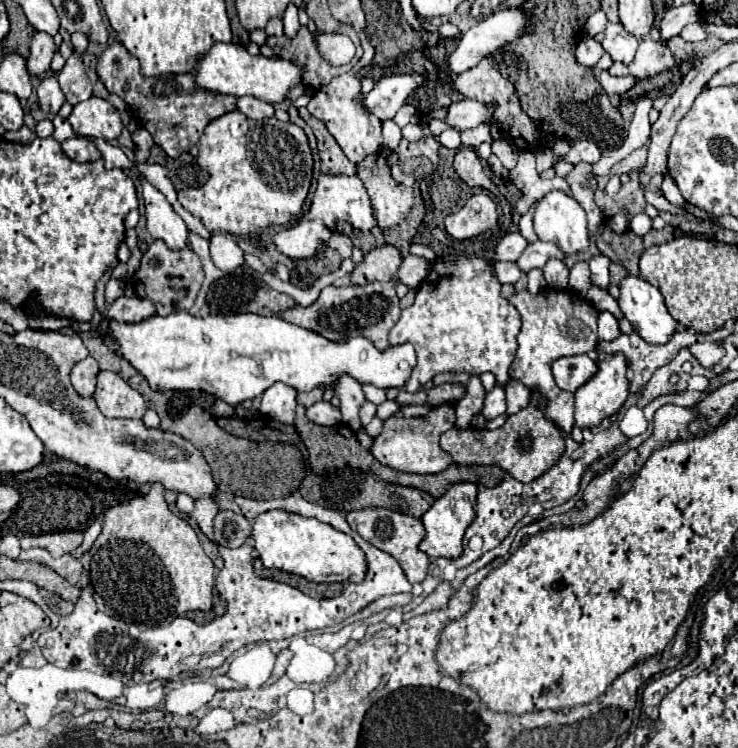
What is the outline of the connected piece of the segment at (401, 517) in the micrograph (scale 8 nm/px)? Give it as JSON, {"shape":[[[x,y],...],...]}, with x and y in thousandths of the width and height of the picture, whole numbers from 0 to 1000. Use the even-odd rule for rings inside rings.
{"shape":[[[491,679],[491,682],[472,684],[472,701],[493,722],[499,722],[509,733],[531,741],[542,751],[550,773],[558,781],[575,775],[577,762],[580,762],[580,754],[583,754],[583,746],[566,733],[569,722],[575,719],[575,703],[572,703],[572,698],[566,693],[558,693],[553,687],[545,687],[545,684],[526,682],[526,679]]]}

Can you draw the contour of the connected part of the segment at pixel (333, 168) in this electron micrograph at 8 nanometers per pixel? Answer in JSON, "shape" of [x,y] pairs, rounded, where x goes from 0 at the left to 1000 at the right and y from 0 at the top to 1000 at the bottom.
{"shape":[[[415,144],[404,147],[407,155],[412,158],[412,163],[423,171],[428,187],[431,187],[431,206],[434,206],[434,227],[439,233],[482,233],[482,222],[466,209],[466,203],[461,203],[461,195],[455,193],[455,187],[450,187],[450,179],[444,176],[444,171],[439,171],[439,166],[434,166],[434,160],[428,160]]]}

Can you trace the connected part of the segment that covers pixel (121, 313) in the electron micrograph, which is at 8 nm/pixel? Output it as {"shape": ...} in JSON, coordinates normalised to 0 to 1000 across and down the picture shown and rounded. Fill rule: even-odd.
{"shape":[[[163,396],[160,401],[154,401],[149,406],[144,422],[163,428],[163,430],[190,430],[190,428],[198,428],[209,420],[211,420],[211,409],[206,401]]]}

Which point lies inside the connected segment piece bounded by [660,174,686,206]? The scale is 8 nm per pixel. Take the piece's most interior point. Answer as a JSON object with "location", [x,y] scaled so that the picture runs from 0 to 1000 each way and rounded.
{"location":[907,255]}

